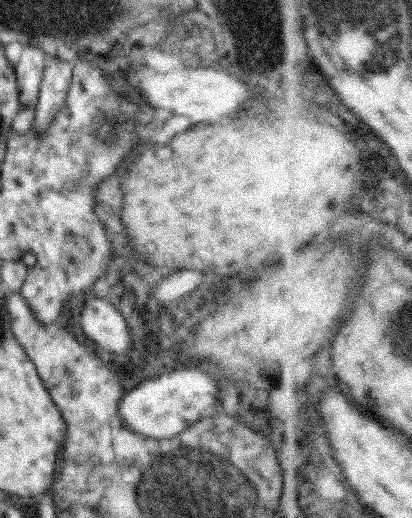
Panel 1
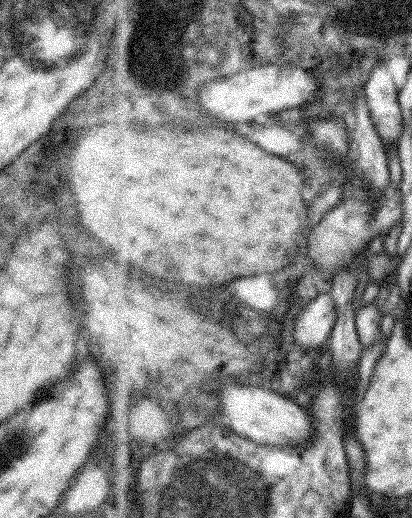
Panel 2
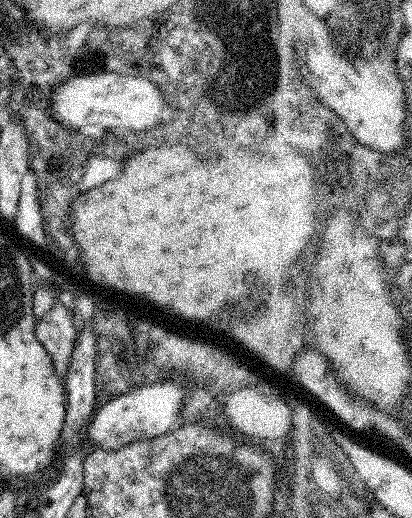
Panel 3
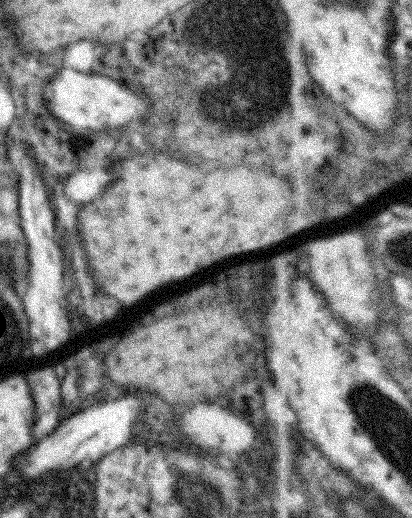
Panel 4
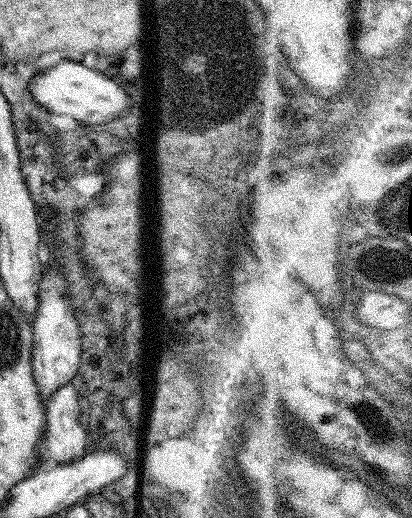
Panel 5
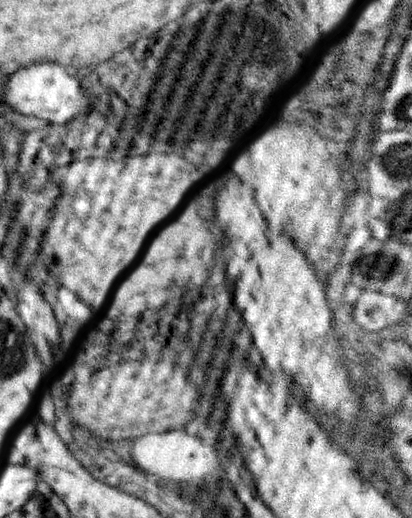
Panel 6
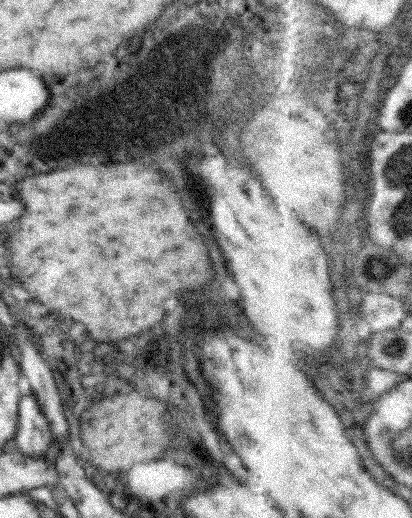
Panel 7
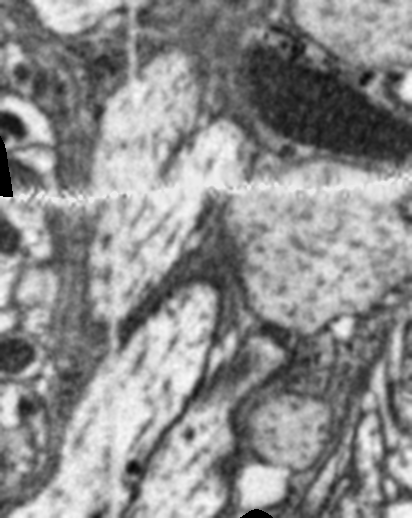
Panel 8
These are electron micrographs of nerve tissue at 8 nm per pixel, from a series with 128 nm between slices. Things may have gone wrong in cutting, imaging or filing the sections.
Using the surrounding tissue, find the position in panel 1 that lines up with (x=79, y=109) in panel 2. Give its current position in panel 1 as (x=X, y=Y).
(x=332, y=109)

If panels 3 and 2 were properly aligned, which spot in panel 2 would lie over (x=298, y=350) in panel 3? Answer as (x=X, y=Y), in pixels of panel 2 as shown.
(x=100, y=330)

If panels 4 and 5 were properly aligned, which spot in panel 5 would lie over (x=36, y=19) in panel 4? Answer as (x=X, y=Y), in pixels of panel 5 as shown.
(x=47, y=17)

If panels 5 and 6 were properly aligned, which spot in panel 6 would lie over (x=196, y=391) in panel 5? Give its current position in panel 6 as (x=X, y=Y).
(x=210, y=373)

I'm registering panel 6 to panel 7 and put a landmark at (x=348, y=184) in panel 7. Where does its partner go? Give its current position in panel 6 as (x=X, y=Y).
(x=336, y=186)

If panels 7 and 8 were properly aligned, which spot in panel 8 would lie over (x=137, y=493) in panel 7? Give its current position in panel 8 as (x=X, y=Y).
(x=264, y=484)

